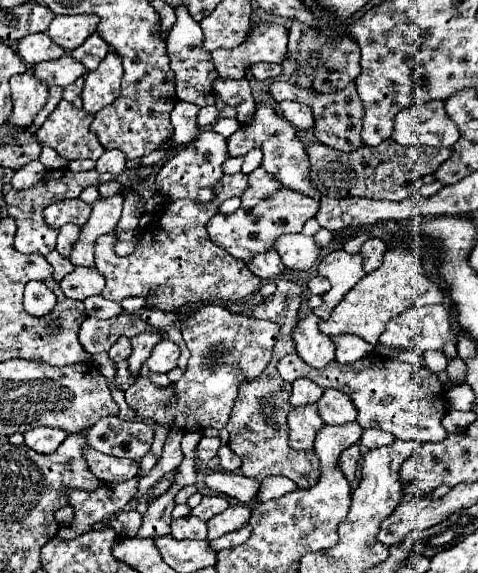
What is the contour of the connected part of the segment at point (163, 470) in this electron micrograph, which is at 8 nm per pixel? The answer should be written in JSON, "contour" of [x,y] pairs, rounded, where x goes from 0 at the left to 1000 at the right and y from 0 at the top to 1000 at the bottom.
{"contour":[[[351,752],[351,766],[343,773],[339,798],[331,801],[322,818],[293,836],[293,846],[287,853],[291,864],[308,860],[343,829],[351,829],[356,822],[368,822],[368,815],[381,808],[381,784],[377,784],[381,759],[385,759],[385,752]]]}

